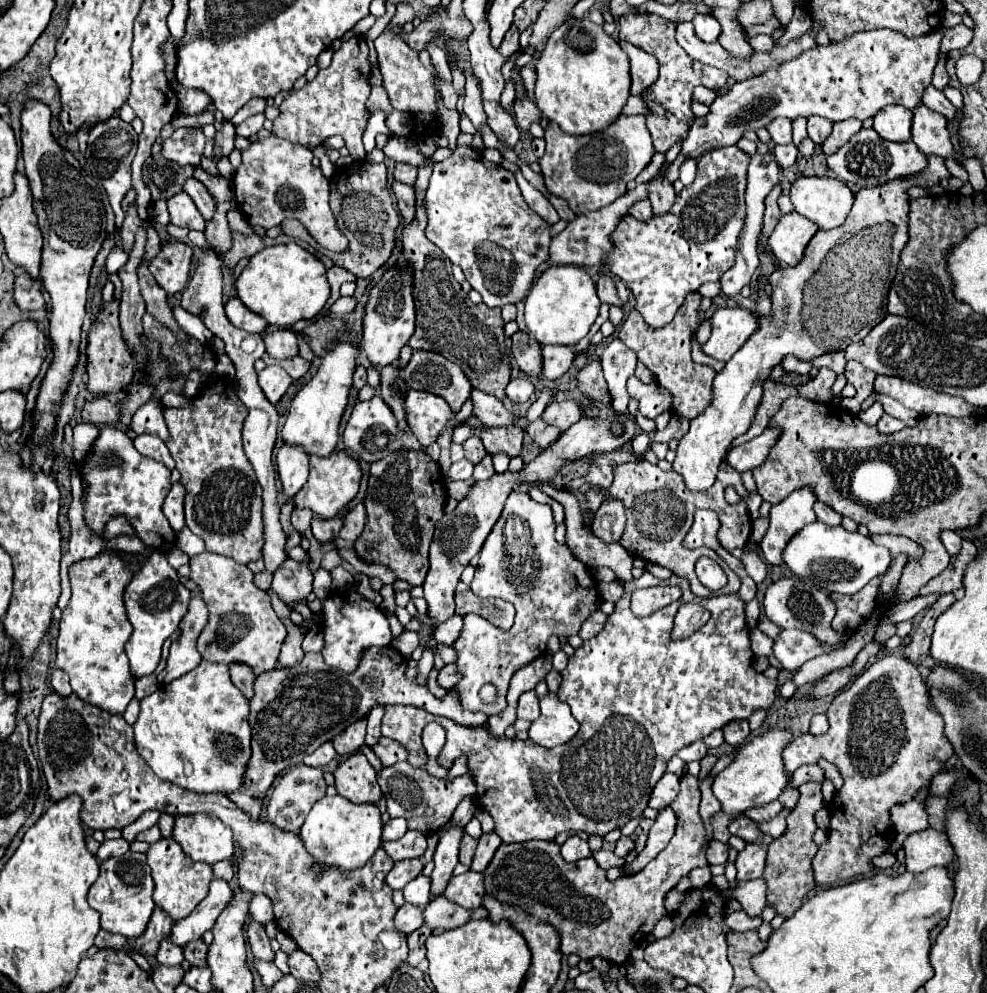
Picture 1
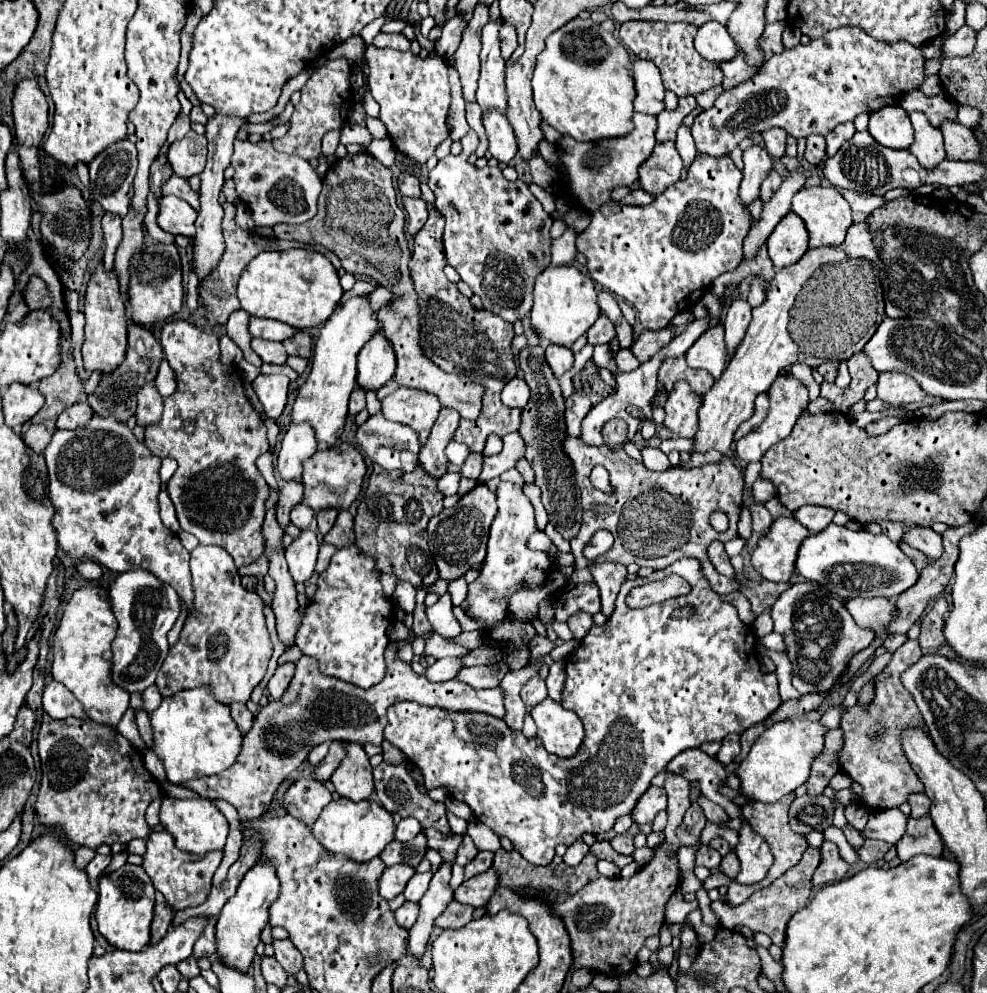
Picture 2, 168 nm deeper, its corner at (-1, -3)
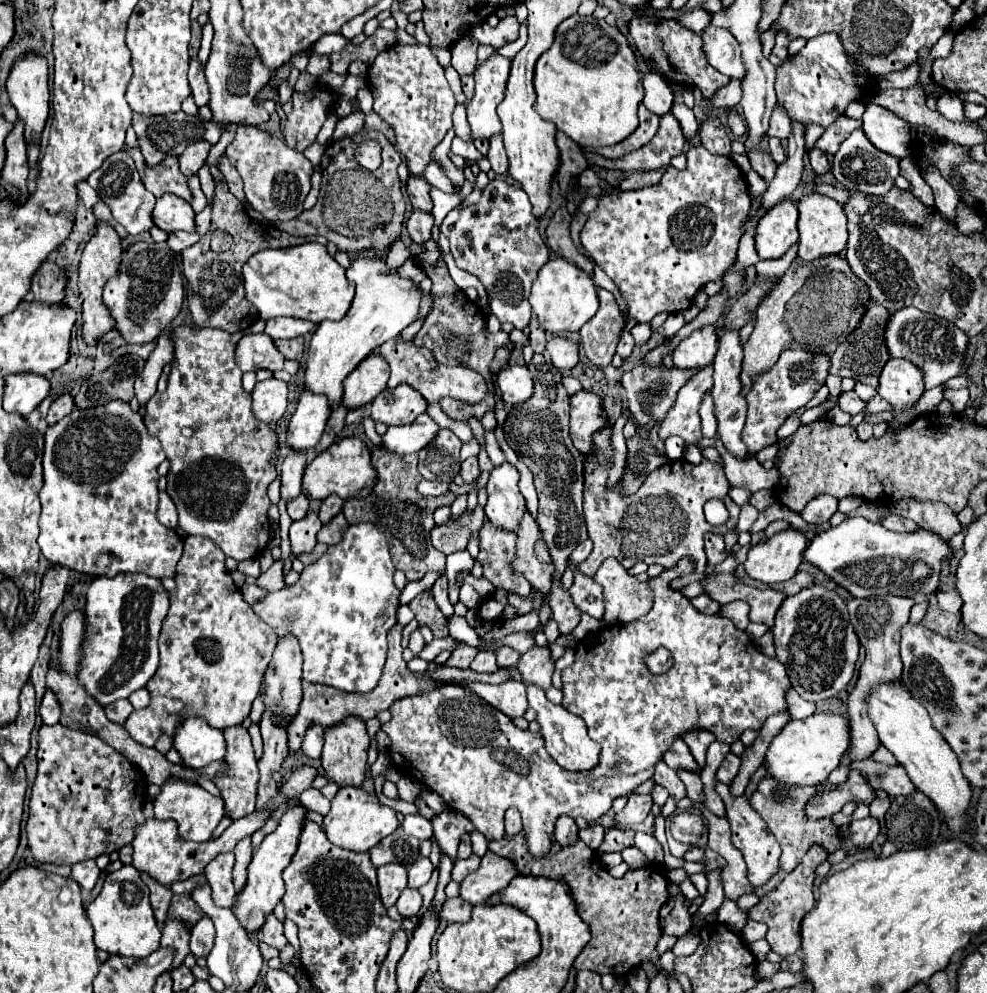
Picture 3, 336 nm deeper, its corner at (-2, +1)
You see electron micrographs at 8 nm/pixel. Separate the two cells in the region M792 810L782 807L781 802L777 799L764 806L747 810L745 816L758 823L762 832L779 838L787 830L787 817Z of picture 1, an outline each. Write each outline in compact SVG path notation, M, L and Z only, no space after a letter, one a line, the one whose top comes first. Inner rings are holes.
M777 799L764 806L759 806L754 809L747 810L745 816L748 816L755 822L766 822L774 819L783 810L781 802Z
M783 808L774 819L766 822L758 822L758 827L765 834L772 836L772 838L779 838L779 836L783 835L785 830L787 830L787 817L791 811L790 809Z

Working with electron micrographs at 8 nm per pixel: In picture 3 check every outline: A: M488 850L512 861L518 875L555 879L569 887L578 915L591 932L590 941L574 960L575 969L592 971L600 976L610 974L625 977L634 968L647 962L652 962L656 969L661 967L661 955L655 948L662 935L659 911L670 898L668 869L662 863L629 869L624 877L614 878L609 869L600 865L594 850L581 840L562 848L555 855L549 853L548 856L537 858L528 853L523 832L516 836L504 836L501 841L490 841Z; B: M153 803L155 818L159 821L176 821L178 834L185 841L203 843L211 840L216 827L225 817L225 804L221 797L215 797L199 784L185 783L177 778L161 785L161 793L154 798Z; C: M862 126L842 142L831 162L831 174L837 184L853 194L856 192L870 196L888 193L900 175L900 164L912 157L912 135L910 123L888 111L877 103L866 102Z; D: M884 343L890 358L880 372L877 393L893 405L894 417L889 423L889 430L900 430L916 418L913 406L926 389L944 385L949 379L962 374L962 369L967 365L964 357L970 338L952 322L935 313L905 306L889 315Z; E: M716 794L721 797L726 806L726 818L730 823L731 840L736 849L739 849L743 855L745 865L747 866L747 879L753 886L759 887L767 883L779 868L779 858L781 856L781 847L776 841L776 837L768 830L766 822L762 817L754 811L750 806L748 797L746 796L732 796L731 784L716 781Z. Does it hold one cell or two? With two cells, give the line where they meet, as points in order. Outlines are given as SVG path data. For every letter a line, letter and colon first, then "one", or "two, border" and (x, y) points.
A: one
B: one
C: two, border (861, 127), (867, 138), (881, 151), (889, 152), (903, 159)
D: two, border (890, 358), (902, 357), (914, 364), (922, 375), (922, 384), (925, 389)
E: one

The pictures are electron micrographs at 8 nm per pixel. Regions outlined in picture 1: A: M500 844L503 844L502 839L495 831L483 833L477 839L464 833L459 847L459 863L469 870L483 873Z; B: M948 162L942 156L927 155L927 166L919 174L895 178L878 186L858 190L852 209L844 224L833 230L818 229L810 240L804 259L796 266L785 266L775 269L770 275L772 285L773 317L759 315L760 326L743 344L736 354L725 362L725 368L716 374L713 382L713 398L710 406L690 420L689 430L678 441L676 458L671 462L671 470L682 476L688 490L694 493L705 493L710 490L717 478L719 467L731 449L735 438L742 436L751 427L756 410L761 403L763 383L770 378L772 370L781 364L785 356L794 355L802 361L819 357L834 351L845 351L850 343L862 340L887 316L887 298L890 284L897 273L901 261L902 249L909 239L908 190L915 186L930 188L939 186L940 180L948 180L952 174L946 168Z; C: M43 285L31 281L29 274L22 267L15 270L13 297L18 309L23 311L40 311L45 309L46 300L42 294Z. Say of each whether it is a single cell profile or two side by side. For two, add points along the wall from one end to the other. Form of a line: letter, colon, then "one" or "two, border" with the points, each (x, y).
A: two, border (477, 839), (474, 853), (469, 867)
B: one
C: one

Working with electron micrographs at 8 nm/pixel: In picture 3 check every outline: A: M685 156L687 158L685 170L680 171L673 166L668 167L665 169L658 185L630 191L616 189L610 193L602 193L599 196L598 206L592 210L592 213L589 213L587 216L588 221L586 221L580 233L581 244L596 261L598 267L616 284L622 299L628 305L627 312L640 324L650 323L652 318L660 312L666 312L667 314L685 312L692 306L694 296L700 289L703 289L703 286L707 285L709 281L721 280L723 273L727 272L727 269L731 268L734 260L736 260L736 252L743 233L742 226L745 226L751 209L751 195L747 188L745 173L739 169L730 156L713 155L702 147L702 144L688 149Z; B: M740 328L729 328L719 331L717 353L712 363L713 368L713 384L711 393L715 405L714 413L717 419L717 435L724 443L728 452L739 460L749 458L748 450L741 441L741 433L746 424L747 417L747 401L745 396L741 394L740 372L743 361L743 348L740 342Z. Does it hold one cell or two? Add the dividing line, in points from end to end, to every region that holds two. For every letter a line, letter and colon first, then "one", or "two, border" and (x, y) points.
A: one
B: one

